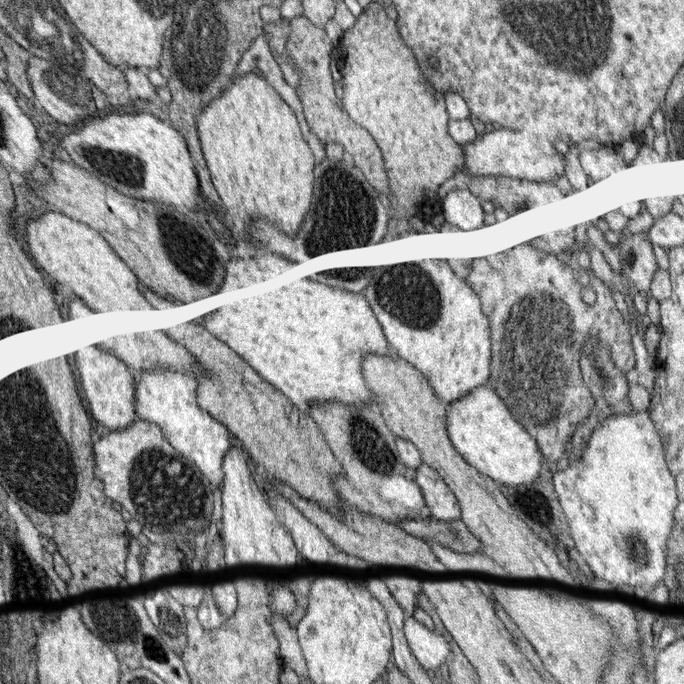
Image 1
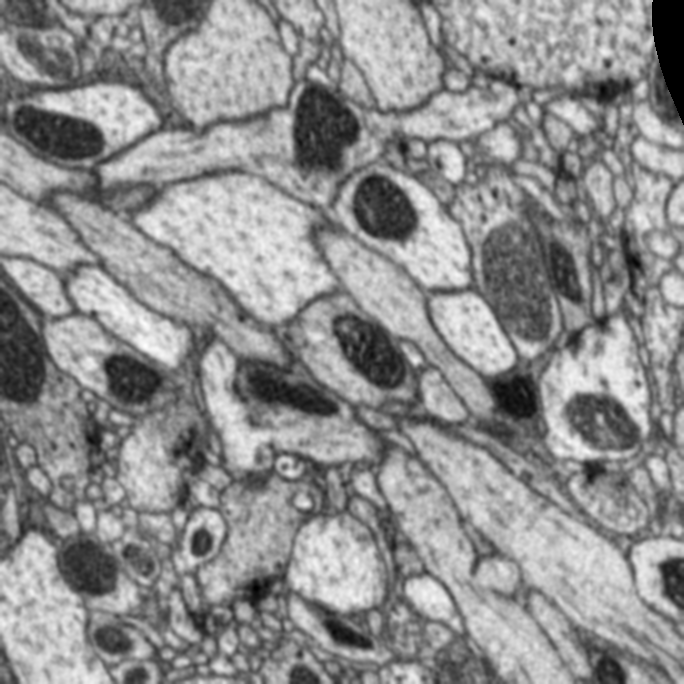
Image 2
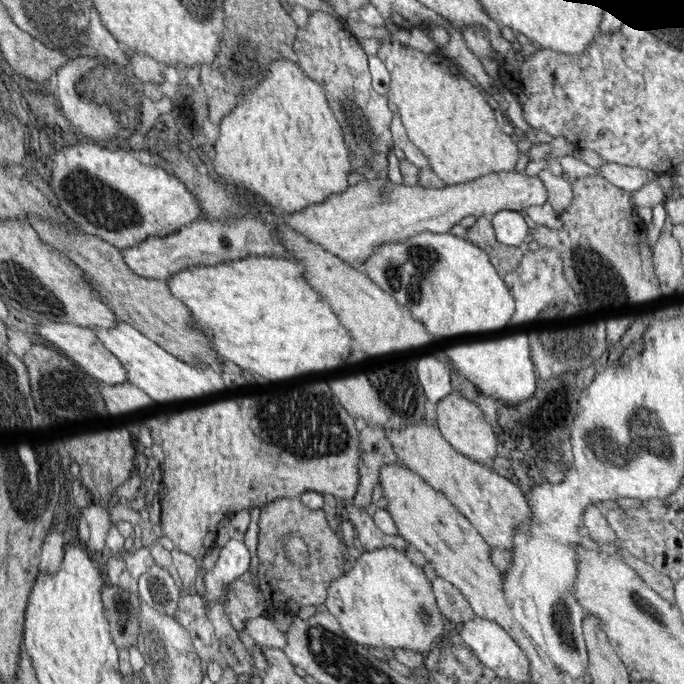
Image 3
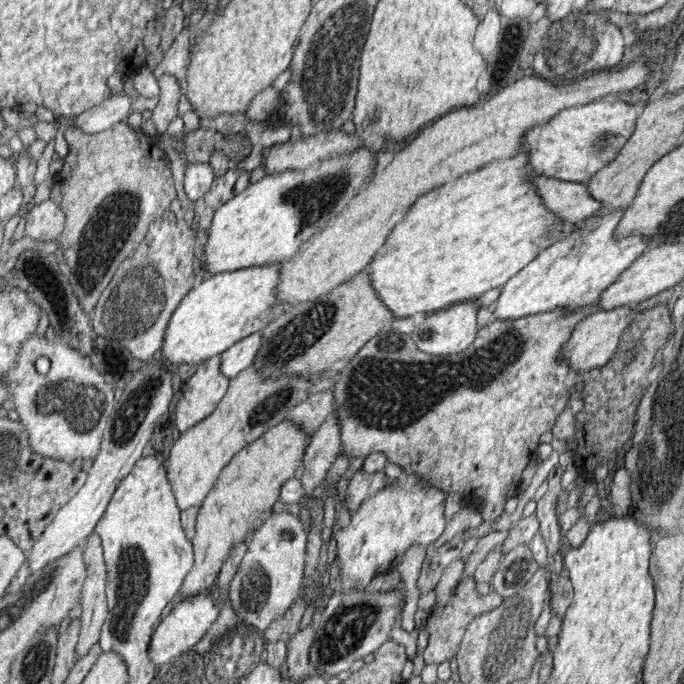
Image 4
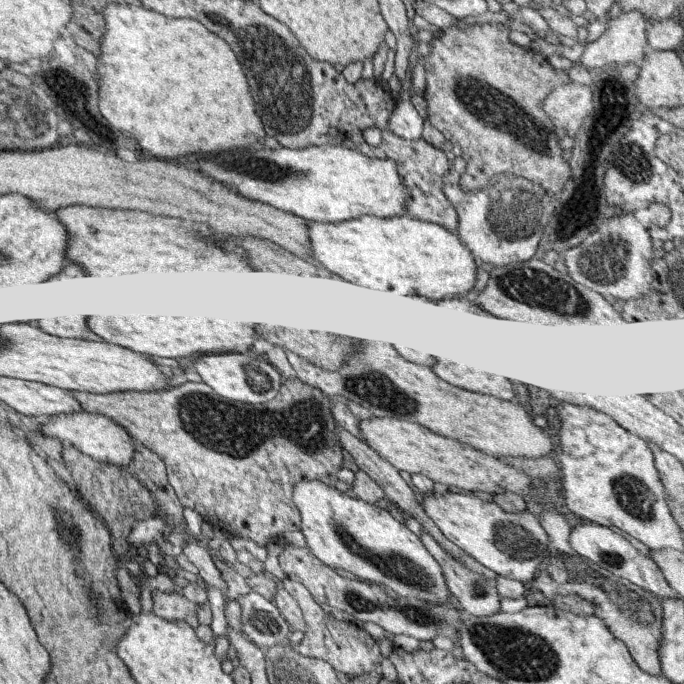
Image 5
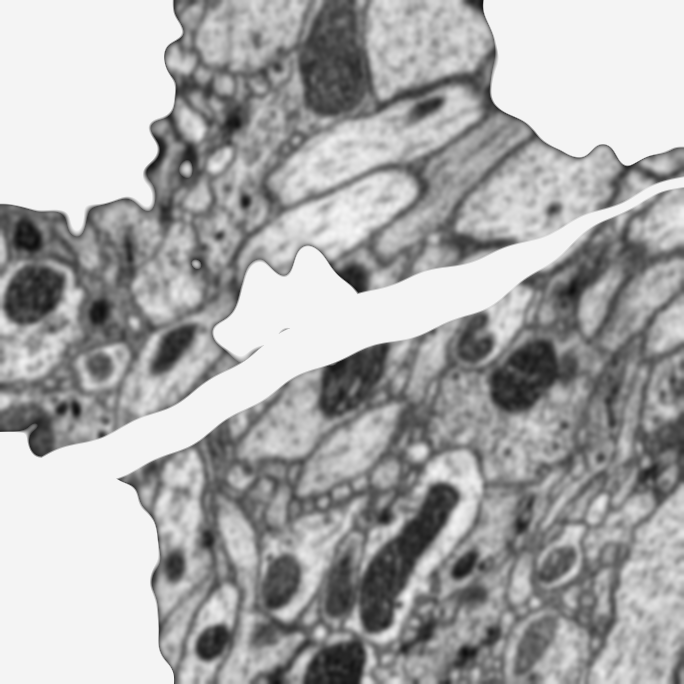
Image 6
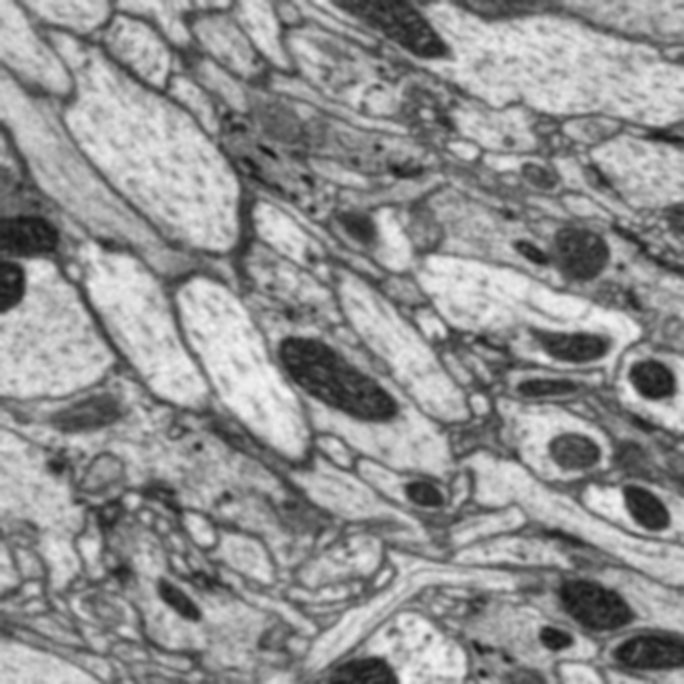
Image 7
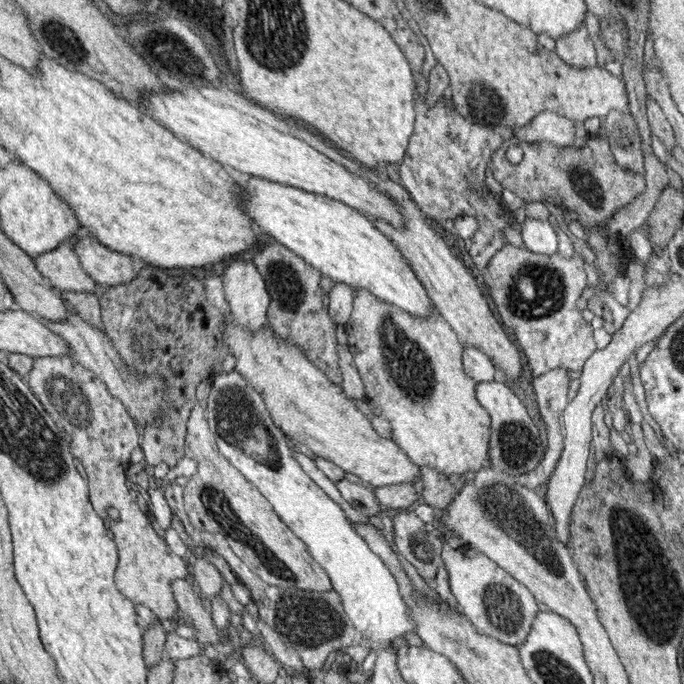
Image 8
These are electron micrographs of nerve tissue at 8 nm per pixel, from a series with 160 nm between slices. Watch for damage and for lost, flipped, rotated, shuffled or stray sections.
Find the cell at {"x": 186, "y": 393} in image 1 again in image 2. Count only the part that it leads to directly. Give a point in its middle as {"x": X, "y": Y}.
{"x": 164, "y": 340}

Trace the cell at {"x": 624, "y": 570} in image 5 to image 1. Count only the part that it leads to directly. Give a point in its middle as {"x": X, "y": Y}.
{"x": 432, "y": 649}

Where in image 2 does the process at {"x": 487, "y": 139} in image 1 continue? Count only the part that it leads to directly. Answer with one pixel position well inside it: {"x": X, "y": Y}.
{"x": 306, "y": 152}

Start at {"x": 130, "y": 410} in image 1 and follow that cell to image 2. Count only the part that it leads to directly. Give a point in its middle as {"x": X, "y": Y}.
{"x": 43, "y": 287}

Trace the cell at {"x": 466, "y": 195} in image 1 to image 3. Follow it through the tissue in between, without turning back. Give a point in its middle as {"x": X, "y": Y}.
{"x": 510, "y": 230}

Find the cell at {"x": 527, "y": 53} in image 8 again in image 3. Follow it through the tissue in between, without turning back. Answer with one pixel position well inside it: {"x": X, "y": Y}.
{"x": 449, "y": 121}

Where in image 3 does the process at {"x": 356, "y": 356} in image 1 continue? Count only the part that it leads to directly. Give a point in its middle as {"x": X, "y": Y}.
{"x": 258, "y": 315}

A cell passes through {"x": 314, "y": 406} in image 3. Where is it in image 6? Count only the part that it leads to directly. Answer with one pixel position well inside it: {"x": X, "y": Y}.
{"x": 520, "y": 417}

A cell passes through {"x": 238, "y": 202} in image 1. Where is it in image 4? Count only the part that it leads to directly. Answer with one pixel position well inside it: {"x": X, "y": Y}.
{"x": 421, "y": 56}

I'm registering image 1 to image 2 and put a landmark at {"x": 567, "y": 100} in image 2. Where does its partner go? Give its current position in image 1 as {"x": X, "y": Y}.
{"x": 591, "y": 154}

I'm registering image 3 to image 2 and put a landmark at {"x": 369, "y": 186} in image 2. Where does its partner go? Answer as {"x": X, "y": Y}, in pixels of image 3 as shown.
{"x": 419, "y": 256}

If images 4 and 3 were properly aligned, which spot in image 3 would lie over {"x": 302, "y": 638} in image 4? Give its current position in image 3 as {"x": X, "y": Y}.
{"x": 381, "y": 658}

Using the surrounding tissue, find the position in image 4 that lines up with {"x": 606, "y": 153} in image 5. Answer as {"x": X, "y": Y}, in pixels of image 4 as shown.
{"x": 36, "y": 297}

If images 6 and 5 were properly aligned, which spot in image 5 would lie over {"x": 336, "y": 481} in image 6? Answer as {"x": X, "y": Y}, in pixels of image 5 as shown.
{"x": 423, "y": 467}

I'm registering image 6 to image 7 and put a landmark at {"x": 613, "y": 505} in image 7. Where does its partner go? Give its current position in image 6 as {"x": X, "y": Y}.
{"x": 215, "y": 611}

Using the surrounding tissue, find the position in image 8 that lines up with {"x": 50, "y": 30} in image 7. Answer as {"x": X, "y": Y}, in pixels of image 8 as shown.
{"x": 16, "y": 80}

